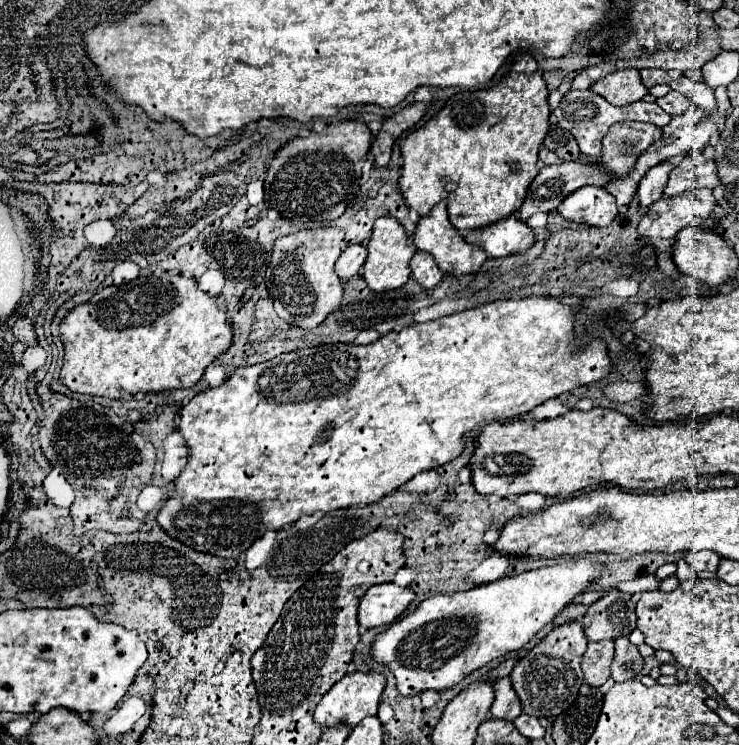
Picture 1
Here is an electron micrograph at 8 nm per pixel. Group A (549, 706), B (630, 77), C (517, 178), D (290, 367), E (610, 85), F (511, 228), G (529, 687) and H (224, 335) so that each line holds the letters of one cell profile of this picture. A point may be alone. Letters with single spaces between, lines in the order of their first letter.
A G
B E
C
D
F
H

